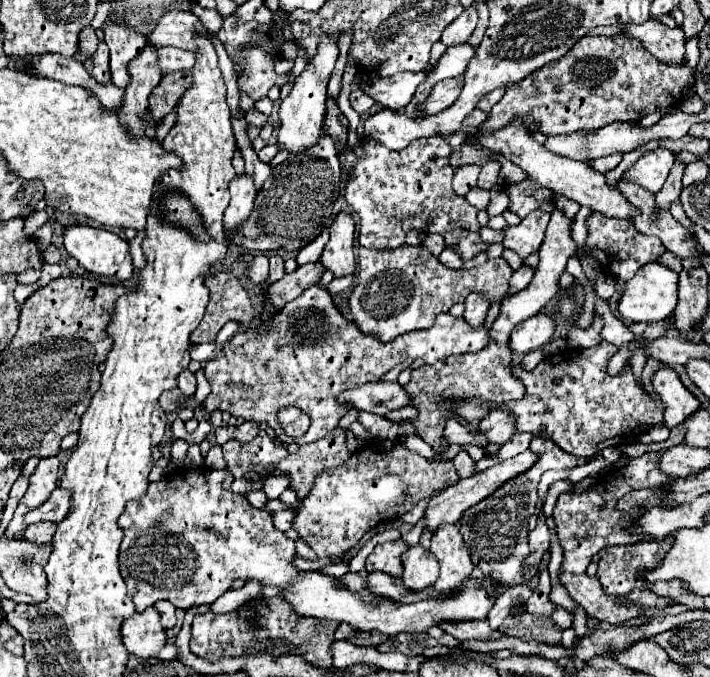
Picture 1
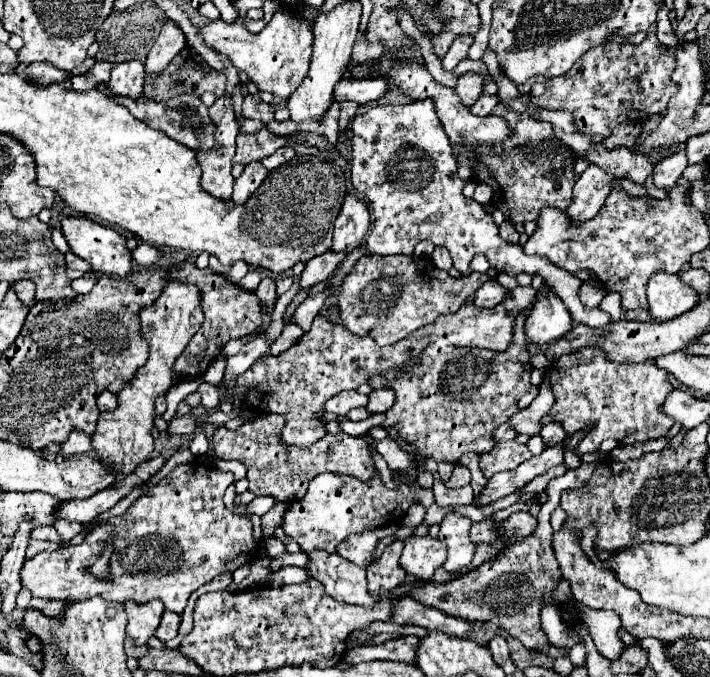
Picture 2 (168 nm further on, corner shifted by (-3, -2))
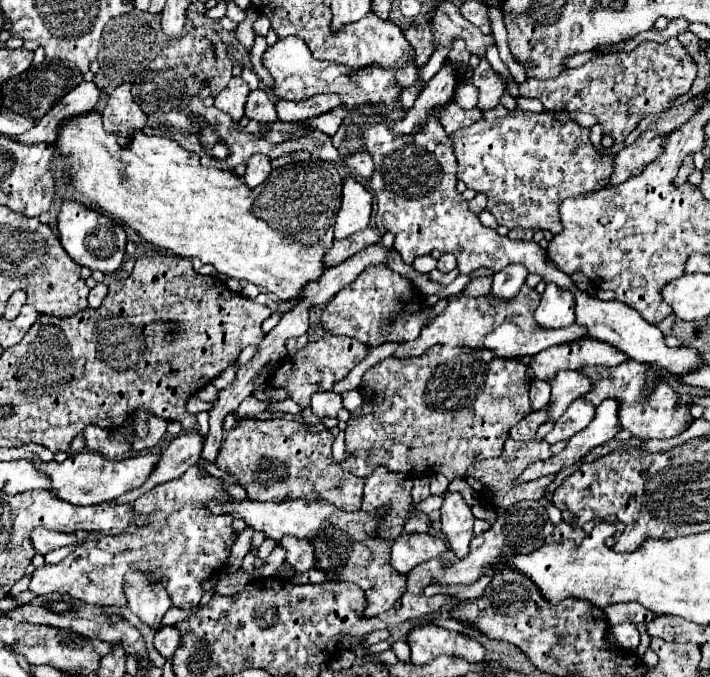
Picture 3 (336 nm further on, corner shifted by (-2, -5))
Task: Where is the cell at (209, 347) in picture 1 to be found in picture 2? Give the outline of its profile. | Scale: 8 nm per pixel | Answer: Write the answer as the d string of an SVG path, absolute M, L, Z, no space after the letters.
M256 331L254 334L251 334L247 337L229 341L221 348L221 353L226 357L235 355L243 348L243 345L253 340L258 334L259 331Z

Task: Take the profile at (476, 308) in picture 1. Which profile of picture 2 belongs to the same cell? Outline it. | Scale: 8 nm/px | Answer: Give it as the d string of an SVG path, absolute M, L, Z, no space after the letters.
M491 279L483 287L479 287L479 291L475 293L475 305L479 305L479 307L495 307L505 299L505 295L507 295L507 289L499 281Z

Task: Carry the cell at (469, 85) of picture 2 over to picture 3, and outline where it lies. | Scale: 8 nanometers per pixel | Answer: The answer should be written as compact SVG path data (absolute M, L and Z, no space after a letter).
M484 60L474 68L472 72L472 80L470 80L478 90L478 108L486 110L486 108L494 108L500 102L500 96L504 92L504 82L498 78L498 74L492 72L490 64L486 64Z

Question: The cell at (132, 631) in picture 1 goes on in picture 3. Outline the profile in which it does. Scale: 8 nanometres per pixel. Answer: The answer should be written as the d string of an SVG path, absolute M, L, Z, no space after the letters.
M130 570L126 574L126 598L130 610L152 630L160 628L160 620L166 614L166 610L172 606L166 590L162 584L152 584L150 578L146 578L138 570Z

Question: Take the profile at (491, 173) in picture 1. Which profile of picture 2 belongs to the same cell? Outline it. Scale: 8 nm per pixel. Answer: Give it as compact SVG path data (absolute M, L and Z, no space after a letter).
M477 183L477 189L475 189L475 195L473 195L473 199L475 199L477 203L481 203L481 205L489 203L491 195L493 195L493 189L491 189L489 185L485 185L485 183Z

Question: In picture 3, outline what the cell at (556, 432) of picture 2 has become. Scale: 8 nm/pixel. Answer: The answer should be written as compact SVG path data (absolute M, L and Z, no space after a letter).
M582 398L574 400L568 410L554 422L554 428L544 436L548 444L558 444L558 442L568 442L576 432L588 426L588 422L594 418L596 408L590 406L590 402L584 402Z

